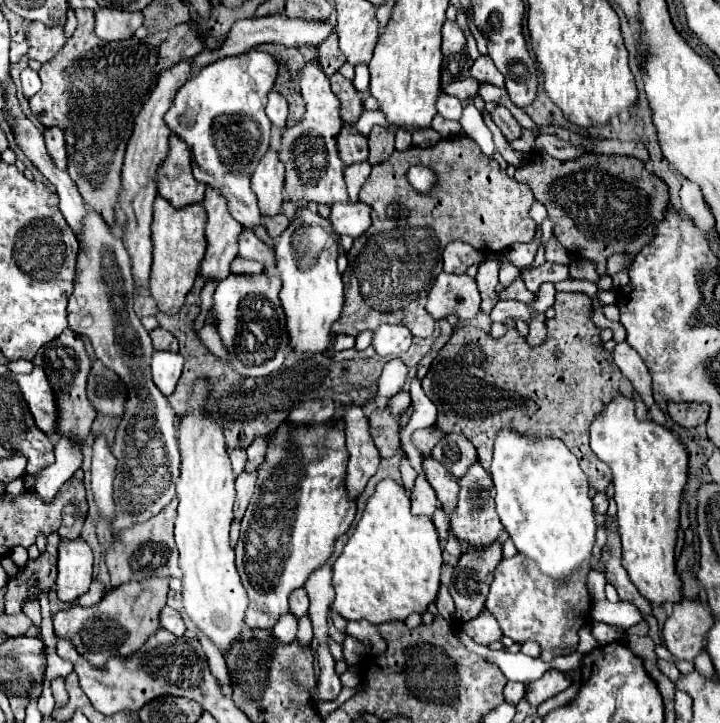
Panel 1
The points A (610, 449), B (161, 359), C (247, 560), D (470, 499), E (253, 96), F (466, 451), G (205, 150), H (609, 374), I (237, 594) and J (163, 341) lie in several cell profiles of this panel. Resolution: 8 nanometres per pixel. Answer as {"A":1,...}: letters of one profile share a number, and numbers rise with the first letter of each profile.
{"A":1,"B":2,"C":3,"D":4,"E":5,"F":6,"G":5,"H":7,"I":8,"J":9}

